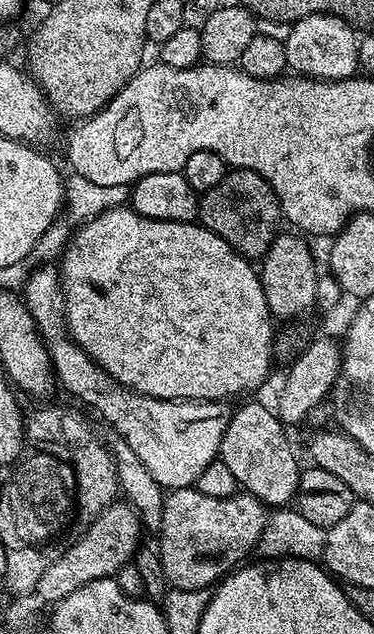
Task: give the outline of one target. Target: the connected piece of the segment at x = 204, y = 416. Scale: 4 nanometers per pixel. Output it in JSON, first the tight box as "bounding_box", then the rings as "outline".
{"bounding_box":[22,268,233,491],"outline":[[[36,268],[29,273],[22,287],[22,301],[48,347],[57,383],[78,401],[93,406],[116,429],[113,431],[118,437],[130,444],[134,456],[146,464],[146,472],[150,472],[165,491],[195,487],[198,476],[206,472],[211,462],[217,461],[233,407],[227,401],[189,402],[175,398],[151,398],[118,384],[114,376],[106,373],[66,333],[60,280],[55,269],[48,269],[52,268]]]}

